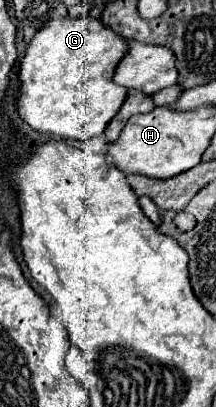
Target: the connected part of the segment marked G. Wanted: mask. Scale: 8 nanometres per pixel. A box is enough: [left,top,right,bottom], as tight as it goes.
[17,17,127,141]

